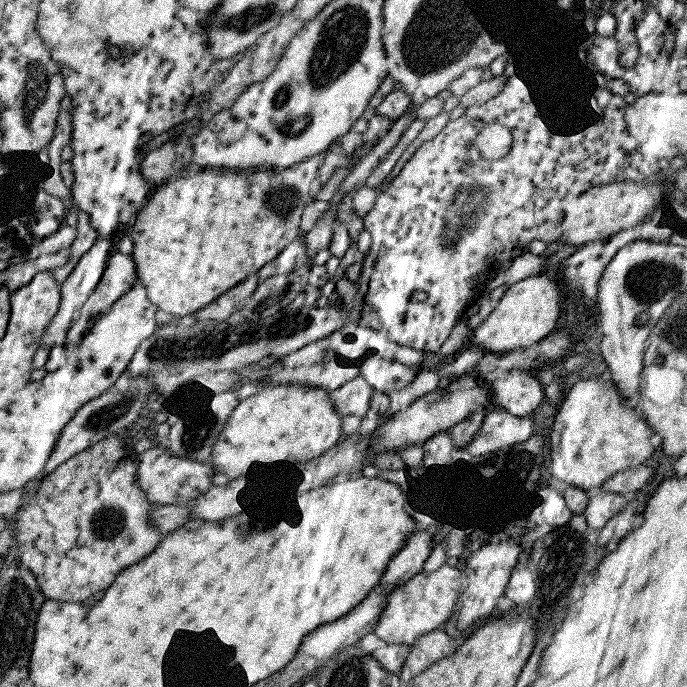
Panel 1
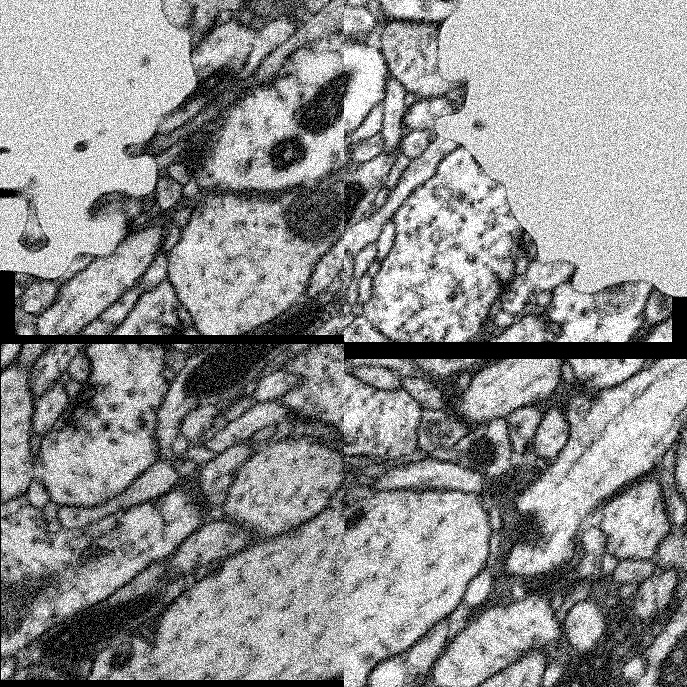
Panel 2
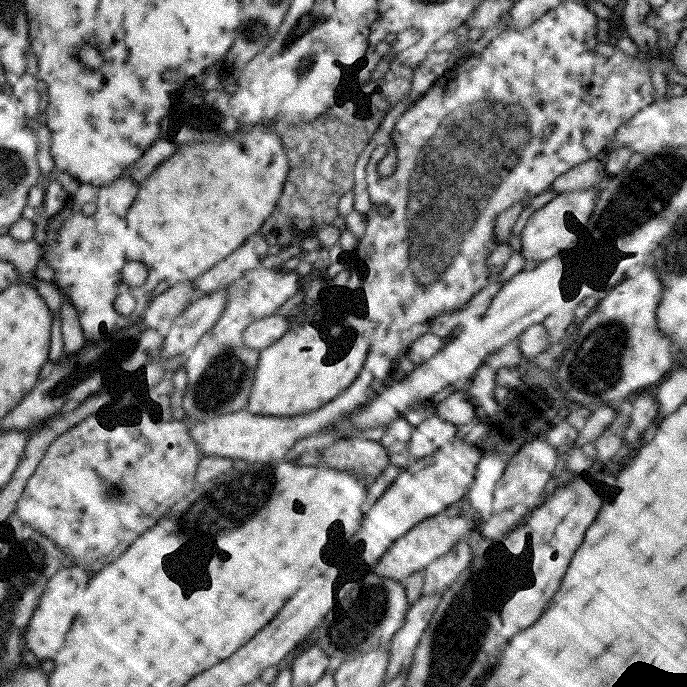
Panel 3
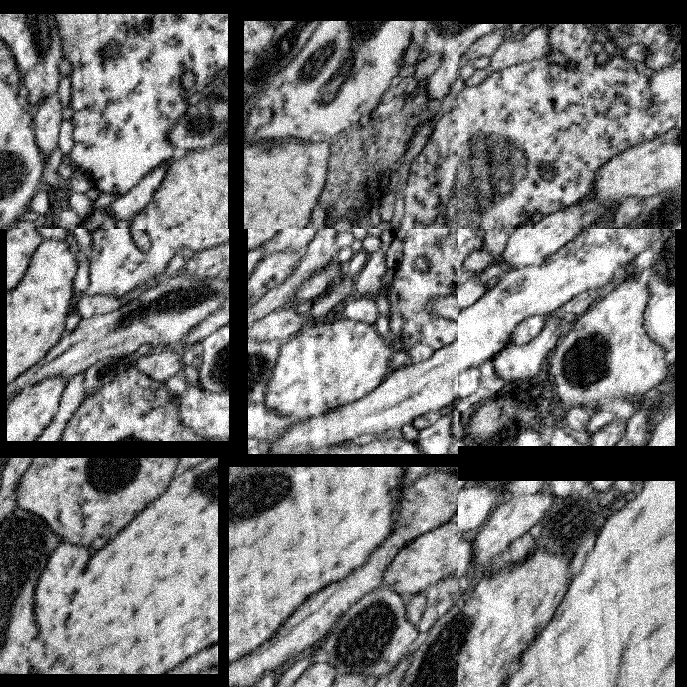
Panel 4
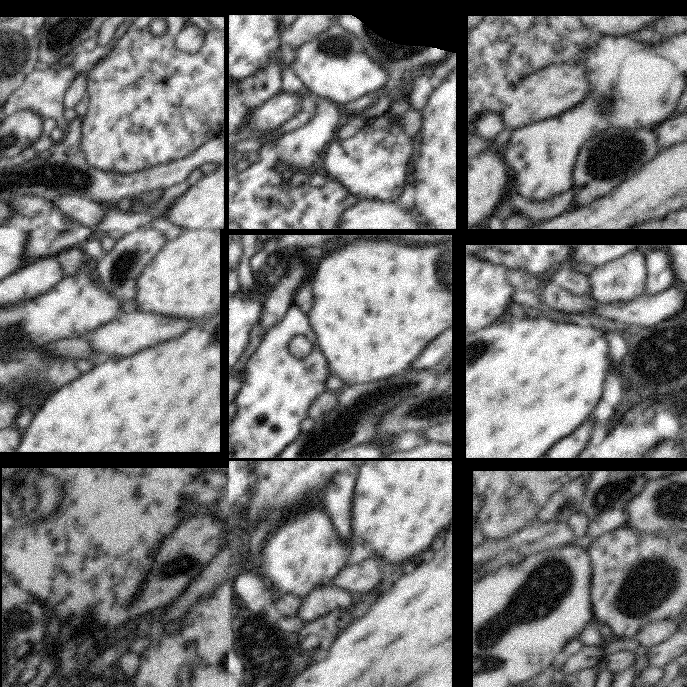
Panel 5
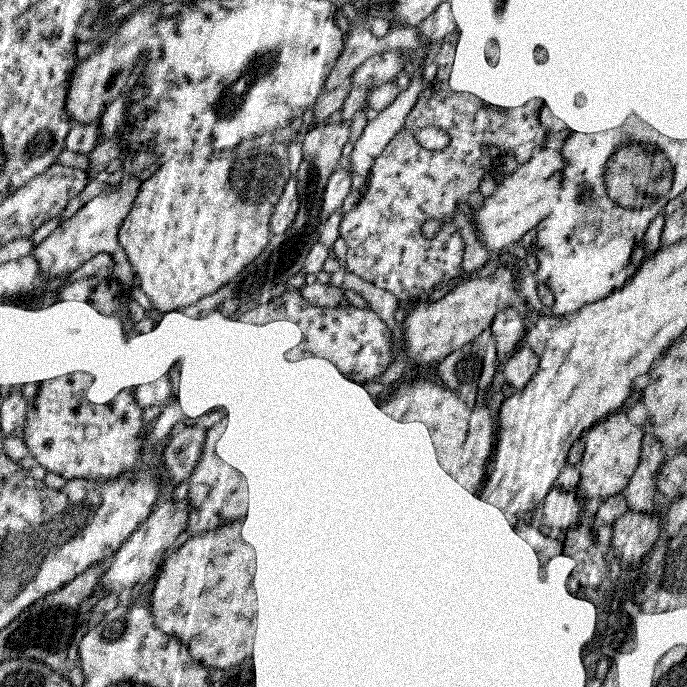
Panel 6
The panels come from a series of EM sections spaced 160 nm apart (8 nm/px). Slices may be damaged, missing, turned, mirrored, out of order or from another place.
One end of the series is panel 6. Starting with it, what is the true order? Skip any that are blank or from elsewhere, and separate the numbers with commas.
6, 2, 5, 1, 4, 3

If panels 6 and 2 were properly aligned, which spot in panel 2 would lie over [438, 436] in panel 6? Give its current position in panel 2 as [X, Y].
[456, 514]

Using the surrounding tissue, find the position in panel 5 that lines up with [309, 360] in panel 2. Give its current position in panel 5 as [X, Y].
[443, 414]

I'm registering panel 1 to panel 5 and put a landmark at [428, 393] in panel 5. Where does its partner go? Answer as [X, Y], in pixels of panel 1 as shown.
[250, 325]

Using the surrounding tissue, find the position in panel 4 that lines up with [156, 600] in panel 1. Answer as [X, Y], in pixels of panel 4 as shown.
[166, 548]

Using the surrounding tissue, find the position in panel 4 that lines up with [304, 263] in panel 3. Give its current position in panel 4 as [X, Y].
[341, 249]

